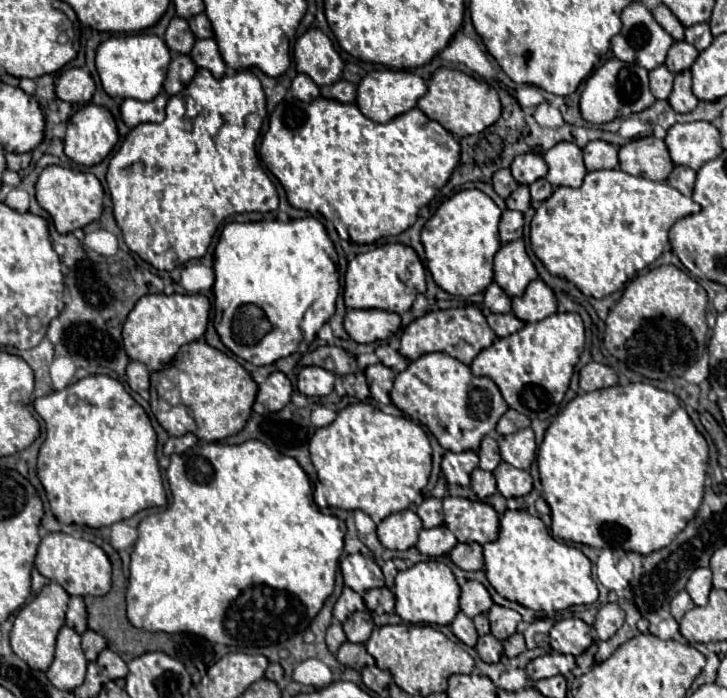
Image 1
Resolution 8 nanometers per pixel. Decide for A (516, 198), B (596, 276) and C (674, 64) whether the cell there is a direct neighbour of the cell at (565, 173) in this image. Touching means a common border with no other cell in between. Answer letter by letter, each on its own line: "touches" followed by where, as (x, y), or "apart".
A: apart
B: touches (573, 187)
C: apart

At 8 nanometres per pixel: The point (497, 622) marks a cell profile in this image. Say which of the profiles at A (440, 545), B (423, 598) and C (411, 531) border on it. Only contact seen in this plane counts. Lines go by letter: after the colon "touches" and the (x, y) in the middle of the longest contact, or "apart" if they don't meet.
A: apart
B: apart
C: apart

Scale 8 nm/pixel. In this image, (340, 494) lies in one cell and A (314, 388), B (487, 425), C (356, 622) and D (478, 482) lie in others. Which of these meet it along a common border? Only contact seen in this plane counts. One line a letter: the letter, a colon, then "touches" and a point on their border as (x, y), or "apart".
A: apart
B: touches (414, 421)
C: apart
D: apart

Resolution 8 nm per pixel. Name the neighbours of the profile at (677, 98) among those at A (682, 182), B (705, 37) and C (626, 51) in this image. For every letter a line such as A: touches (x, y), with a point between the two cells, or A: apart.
A: apart
B: apart
C: apart

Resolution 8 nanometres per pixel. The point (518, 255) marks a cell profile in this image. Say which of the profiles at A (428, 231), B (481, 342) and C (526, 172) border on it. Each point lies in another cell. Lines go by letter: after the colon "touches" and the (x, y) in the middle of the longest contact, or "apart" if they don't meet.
A: touches (493, 261)
B: apart
C: apart

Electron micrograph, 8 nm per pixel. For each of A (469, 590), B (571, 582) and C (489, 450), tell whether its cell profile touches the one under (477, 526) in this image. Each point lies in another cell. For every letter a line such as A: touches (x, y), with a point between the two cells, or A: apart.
A: apart
B: touches (497, 533)
C: apart

